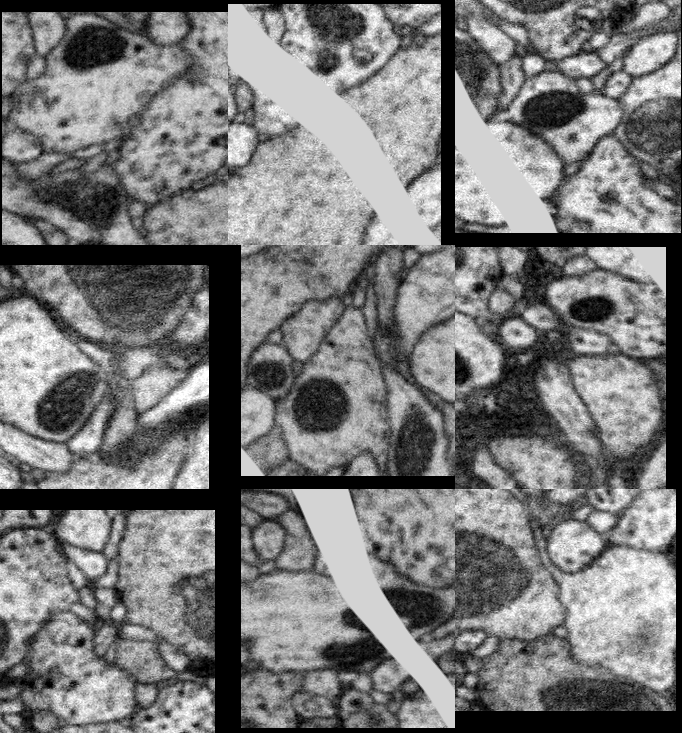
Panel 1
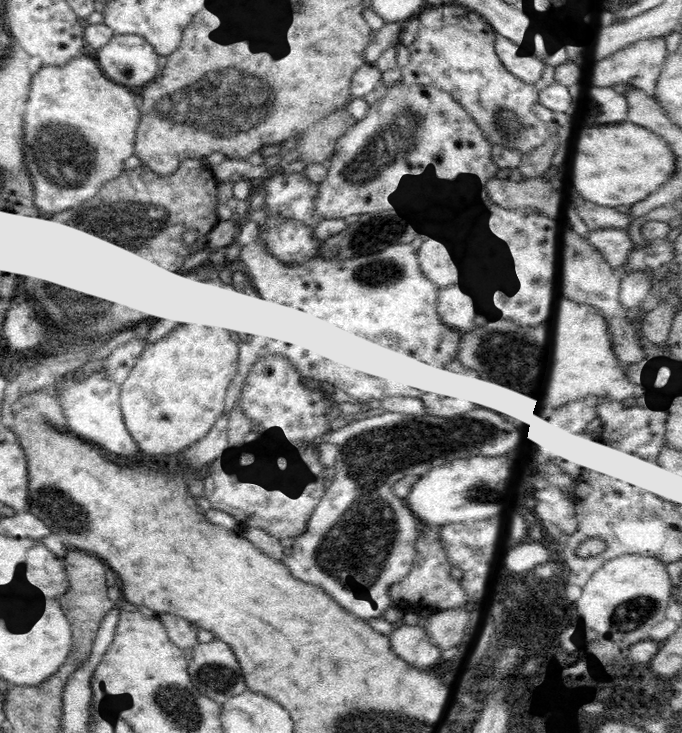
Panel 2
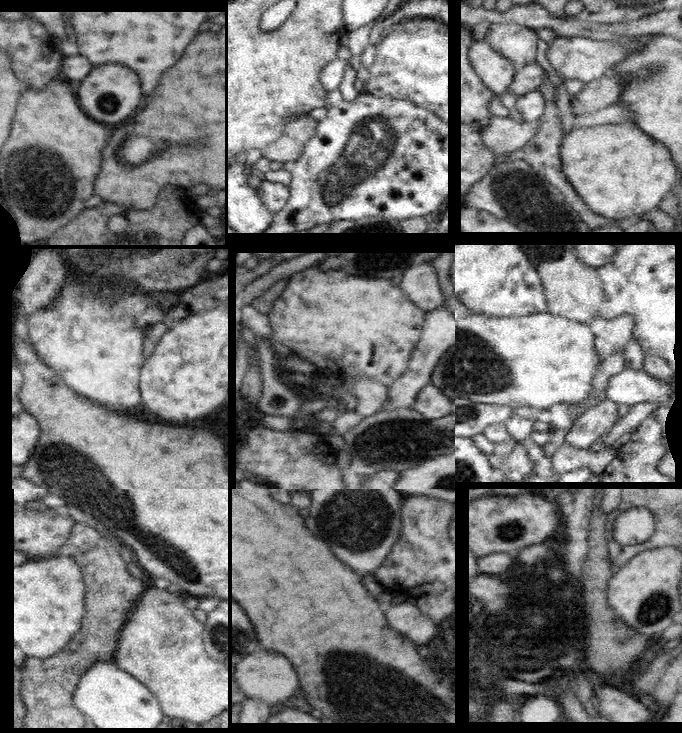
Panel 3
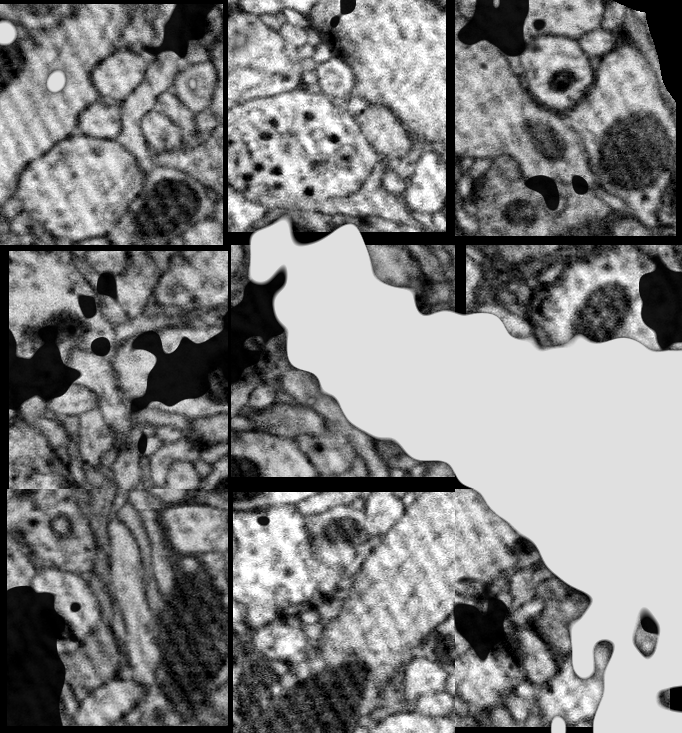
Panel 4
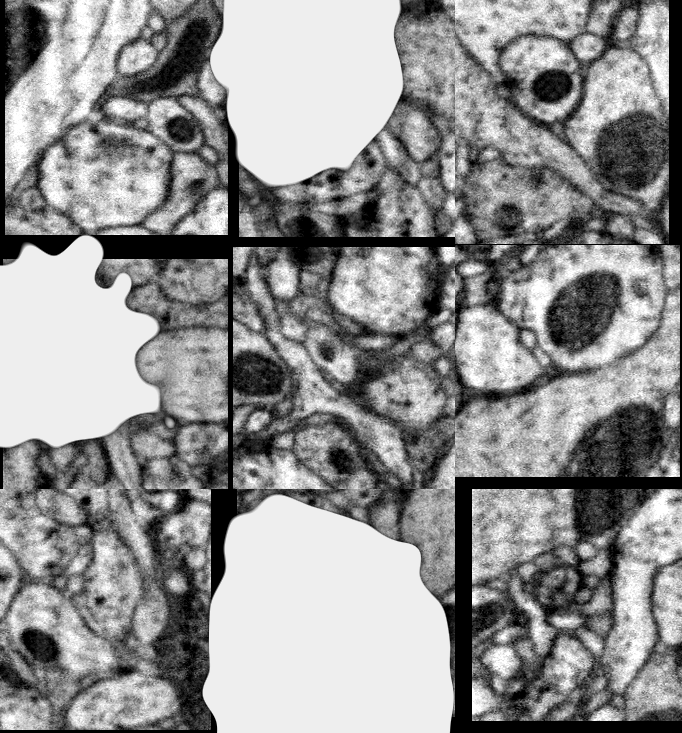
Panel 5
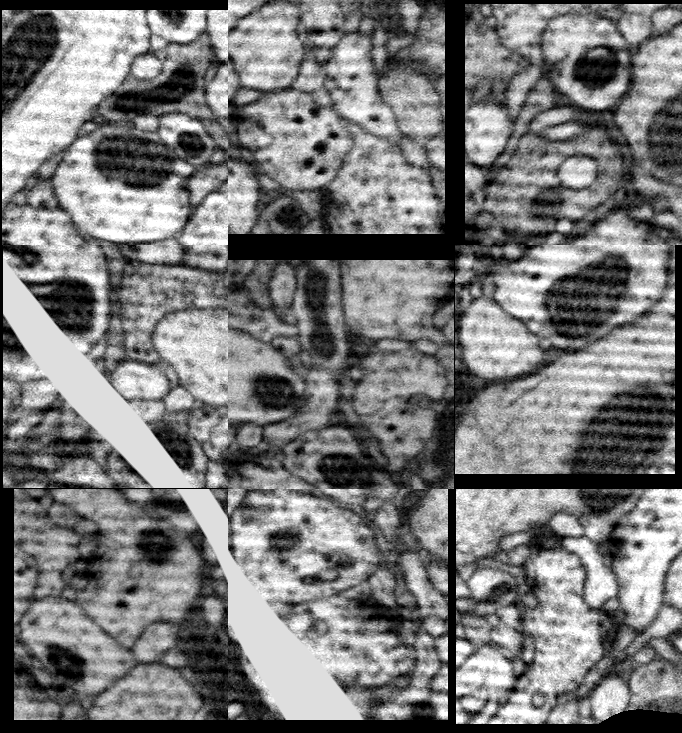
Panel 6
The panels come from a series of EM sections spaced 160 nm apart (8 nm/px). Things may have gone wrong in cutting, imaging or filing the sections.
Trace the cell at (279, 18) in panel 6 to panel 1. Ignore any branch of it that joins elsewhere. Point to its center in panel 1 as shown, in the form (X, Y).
(671, 114)

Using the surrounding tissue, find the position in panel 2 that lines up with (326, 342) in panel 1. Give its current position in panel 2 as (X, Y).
(160, 639)

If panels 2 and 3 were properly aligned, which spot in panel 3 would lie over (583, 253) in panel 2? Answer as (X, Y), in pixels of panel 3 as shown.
(586, 269)

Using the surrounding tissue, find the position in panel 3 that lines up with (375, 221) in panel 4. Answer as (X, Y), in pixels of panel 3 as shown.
(290, 222)

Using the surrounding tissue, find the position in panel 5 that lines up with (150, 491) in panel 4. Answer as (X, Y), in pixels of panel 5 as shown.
(126, 496)

